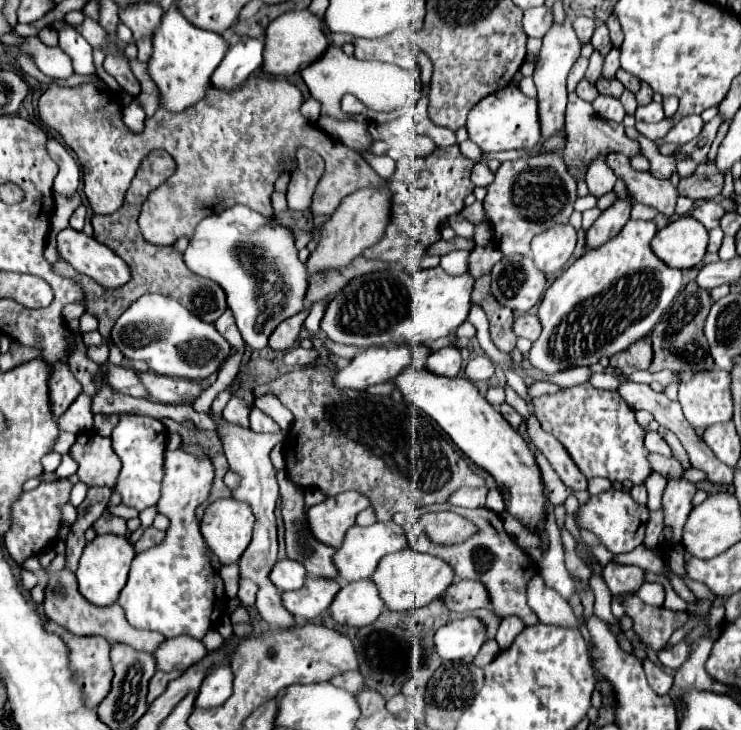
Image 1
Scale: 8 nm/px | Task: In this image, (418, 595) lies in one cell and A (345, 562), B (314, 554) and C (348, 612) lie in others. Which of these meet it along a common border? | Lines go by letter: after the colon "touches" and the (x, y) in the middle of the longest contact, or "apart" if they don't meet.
A: touches (387, 555)
B: apart
C: touches (379, 592)

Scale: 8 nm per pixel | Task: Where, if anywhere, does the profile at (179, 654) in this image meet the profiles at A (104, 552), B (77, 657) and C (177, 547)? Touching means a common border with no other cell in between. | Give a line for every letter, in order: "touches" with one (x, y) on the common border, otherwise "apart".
A: apart
B: apart
C: touches (184, 635)

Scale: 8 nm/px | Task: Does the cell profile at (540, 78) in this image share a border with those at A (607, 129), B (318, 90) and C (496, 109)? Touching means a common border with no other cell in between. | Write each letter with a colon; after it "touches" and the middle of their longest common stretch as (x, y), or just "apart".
A: touches (564, 111)
B: apart
C: touches (538, 119)

